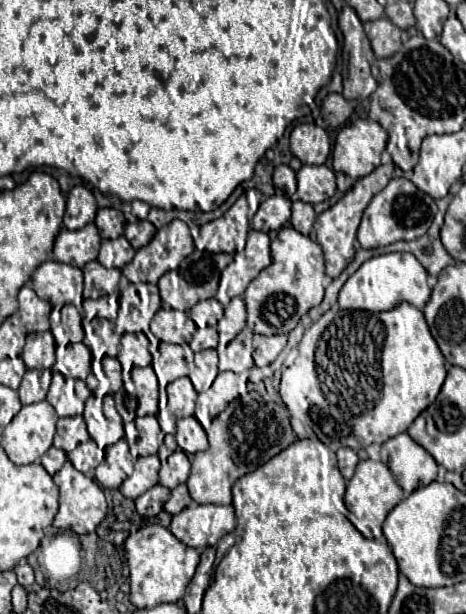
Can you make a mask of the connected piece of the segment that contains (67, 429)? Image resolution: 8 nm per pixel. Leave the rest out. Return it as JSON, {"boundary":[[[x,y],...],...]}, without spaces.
{"boundary":[[[82,415],[58,419],[58,427],[56,427],[56,435],[54,435],[54,447],[64,449],[68,453],[76,445],[86,443],[88,439],[90,437],[88,437],[86,423],[84,423],[84,417]]]}

